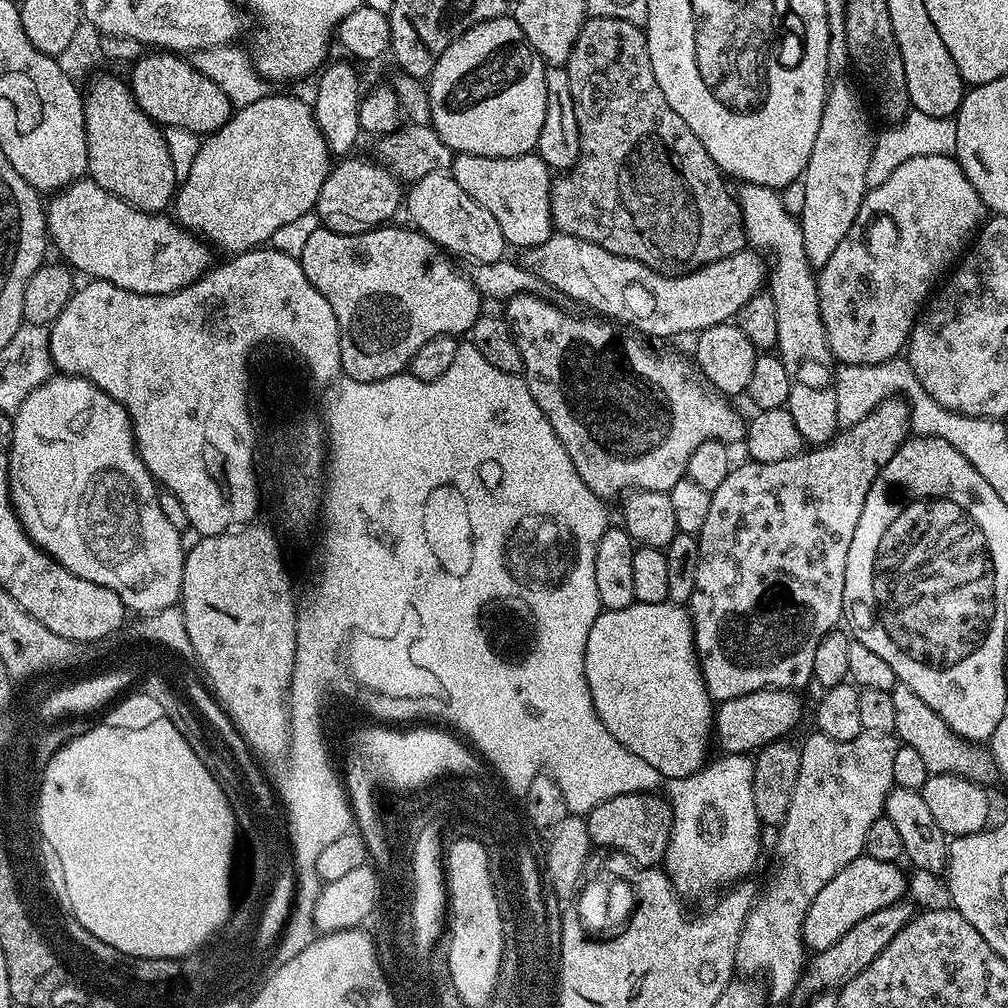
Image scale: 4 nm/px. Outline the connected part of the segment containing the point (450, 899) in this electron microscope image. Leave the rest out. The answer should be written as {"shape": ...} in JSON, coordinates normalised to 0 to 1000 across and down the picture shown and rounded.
{"shape":[[[458,831],[443,841],[439,850],[439,870],[442,874],[442,902],[444,901],[444,964],[450,980],[456,980],[456,988],[464,996],[480,996],[488,972],[492,972],[492,955],[496,952],[496,909],[492,909],[492,893],[488,893],[488,877],[484,877],[484,867],[489,860],[481,860],[481,844],[478,835]]]}

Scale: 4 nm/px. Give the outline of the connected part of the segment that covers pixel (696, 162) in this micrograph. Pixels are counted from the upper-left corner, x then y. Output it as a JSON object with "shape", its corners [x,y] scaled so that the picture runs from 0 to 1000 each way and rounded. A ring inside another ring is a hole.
{"shape":[[[587,16],[580,19],[567,47],[567,52],[563,56],[562,70],[565,81],[565,93],[569,97],[569,117],[575,134],[575,155],[566,169],[553,174],[547,180],[546,208],[551,229],[561,234],[572,234],[578,238],[589,240],[613,254],[632,258],[645,268],[656,270],[658,274],[677,274],[681,270],[688,270],[689,266],[695,266],[704,260],[715,258],[724,252],[735,249],[739,245],[740,239],[738,237],[738,218],[734,215],[733,203],[727,191],[725,189],[722,191],[722,187],[718,184],[719,176],[704,157],[700,145],[696,145],[696,141],[685,129],[685,125],[681,125],[681,121],[677,121],[677,117],[673,117],[673,113],[669,113],[665,101],[661,101],[661,97],[649,77],[640,29],[634,23],[613,16]]]}

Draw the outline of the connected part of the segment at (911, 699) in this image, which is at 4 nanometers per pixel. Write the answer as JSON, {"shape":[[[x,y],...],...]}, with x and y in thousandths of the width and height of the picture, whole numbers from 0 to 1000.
{"shape":[[[890,678],[884,688],[887,692],[888,729],[891,731],[893,738],[903,740],[903,744],[908,744],[911,747],[922,768],[927,770],[952,770],[956,774],[963,774],[973,780],[979,779],[979,774],[986,770],[983,745],[976,743],[975,746],[970,739],[963,738],[960,734],[955,734],[948,726],[943,726],[940,723],[939,716],[937,715],[939,713],[934,707],[928,706],[923,700],[919,700],[915,696],[915,692],[911,692],[911,688],[907,688],[907,685],[903,685],[898,679]]]}

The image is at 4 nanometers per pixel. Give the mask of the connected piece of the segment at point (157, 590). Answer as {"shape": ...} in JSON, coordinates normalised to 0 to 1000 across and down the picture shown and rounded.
{"shape":[[[66,371],[53,372],[51,376],[34,386],[14,410],[12,438],[8,442],[8,490],[12,493],[12,505],[15,506],[20,521],[24,523],[24,529],[40,545],[58,557],[63,563],[69,565],[69,569],[77,573],[85,573],[85,577],[93,577],[97,581],[105,581],[113,585],[113,589],[117,589],[124,604],[131,606],[132,603],[133,606],[139,607],[138,609],[150,609],[170,603],[178,596],[185,540],[179,537],[179,528],[175,525],[176,517],[161,510],[157,480],[152,476],[138,448],[135,447],[135,434],[131,432],[131,417],[127,414],[127,409],[117,398],[109,395],[88,377]]]}

